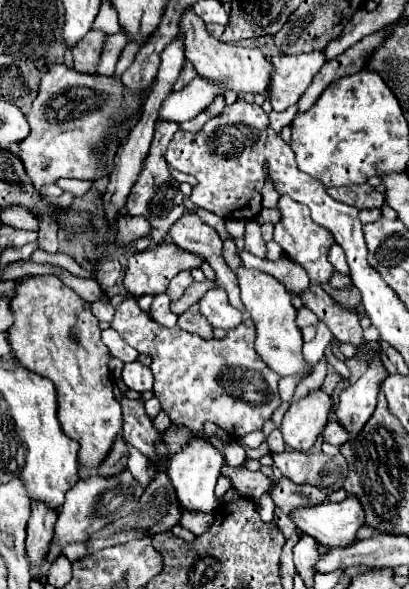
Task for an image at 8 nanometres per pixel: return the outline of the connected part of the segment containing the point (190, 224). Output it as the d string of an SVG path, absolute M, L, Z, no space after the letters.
M184 214L168 234L174 238L176 246L180 246L186 252L196 252L214 268L216 286L226 290L230 304L242 314L246 314L246 308L240 300L236 274L228 268L226 260L222 258L222 238L218 236L218 232L212 226L204 224L198 216Z

